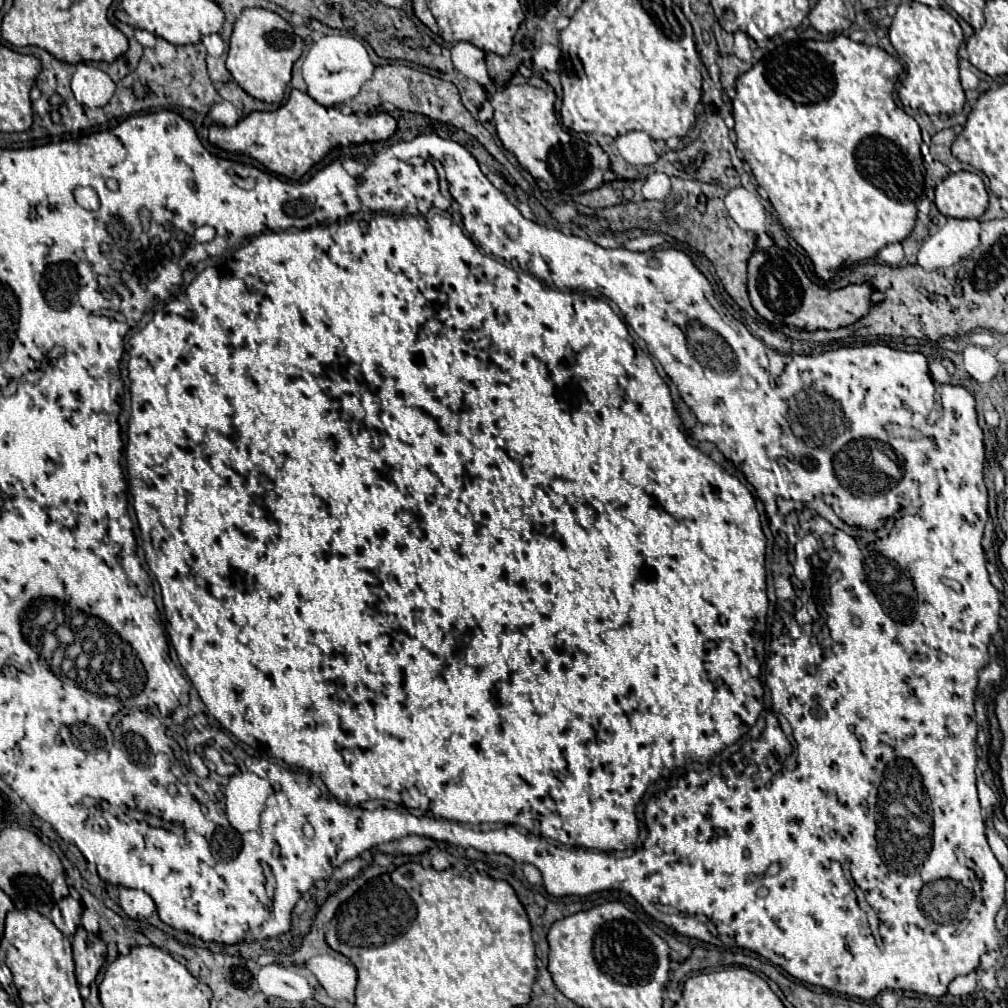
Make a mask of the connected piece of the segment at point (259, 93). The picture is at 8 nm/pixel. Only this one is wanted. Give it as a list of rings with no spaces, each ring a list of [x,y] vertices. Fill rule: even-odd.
[[[244,8],[240,18],[234,22],[226,68],[240,84],[240,88],[244,88],[250,96],[268,104],[278,104],[284,98],[284,88],[290,82],[292,64],[302,54],[302,46],[302,38],[294,32],[292,24],[276,12],[264,8]]]

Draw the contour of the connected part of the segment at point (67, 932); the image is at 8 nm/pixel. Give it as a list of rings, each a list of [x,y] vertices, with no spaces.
[[[72,896],[60,900],[52,910],[52,922],[64,936],[72,936],[76,932],[76,928],[80,926],[80,918],[82,918],[82,902]]]

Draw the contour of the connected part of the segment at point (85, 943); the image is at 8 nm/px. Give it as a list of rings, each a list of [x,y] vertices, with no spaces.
[[[82,926],[72,938],[74,962],[76,962],[76,980],[80,986],[90,986],[96,980],[98,970],[106,958],[106,946],[100,936],[86,932]]]

